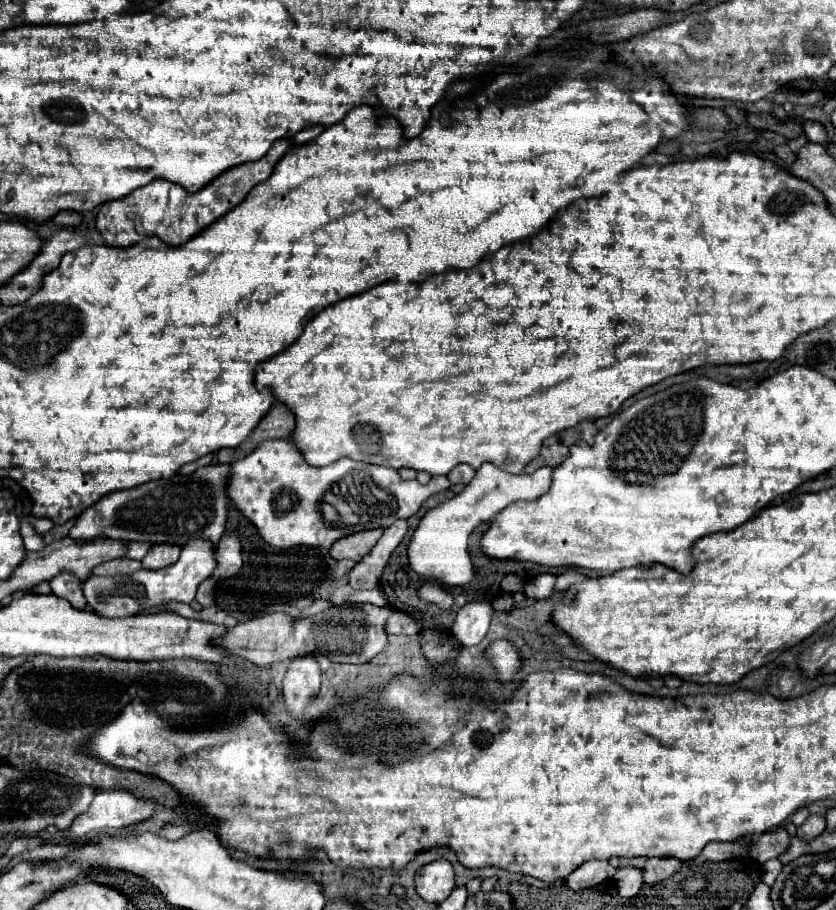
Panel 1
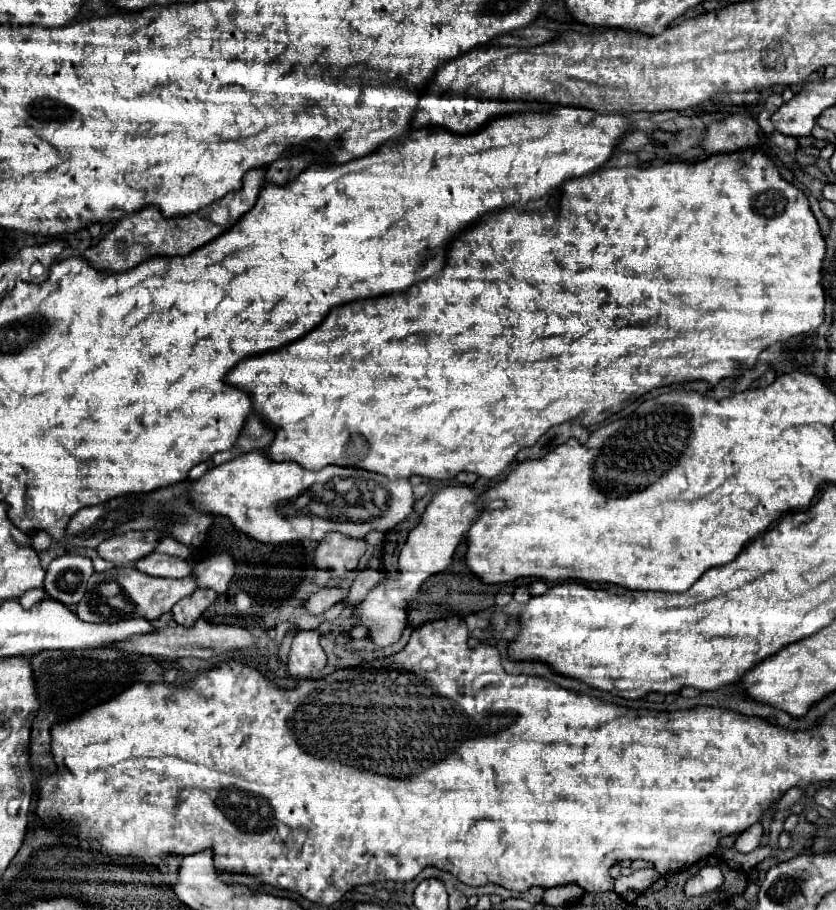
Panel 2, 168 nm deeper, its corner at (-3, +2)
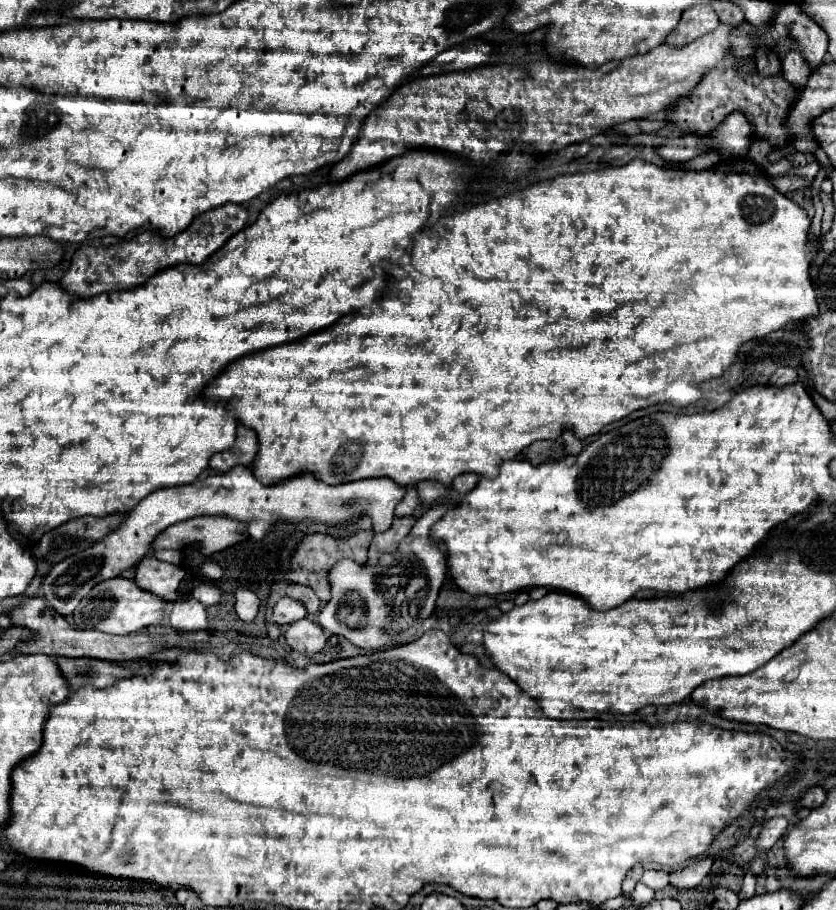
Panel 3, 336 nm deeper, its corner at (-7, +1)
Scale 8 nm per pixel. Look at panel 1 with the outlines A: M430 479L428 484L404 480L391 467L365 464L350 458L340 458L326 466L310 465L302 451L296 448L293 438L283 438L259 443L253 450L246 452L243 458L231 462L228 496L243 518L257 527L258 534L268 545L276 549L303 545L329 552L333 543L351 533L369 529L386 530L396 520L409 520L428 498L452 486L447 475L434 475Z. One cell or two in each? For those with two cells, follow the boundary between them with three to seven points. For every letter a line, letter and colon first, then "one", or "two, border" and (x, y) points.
A: one

